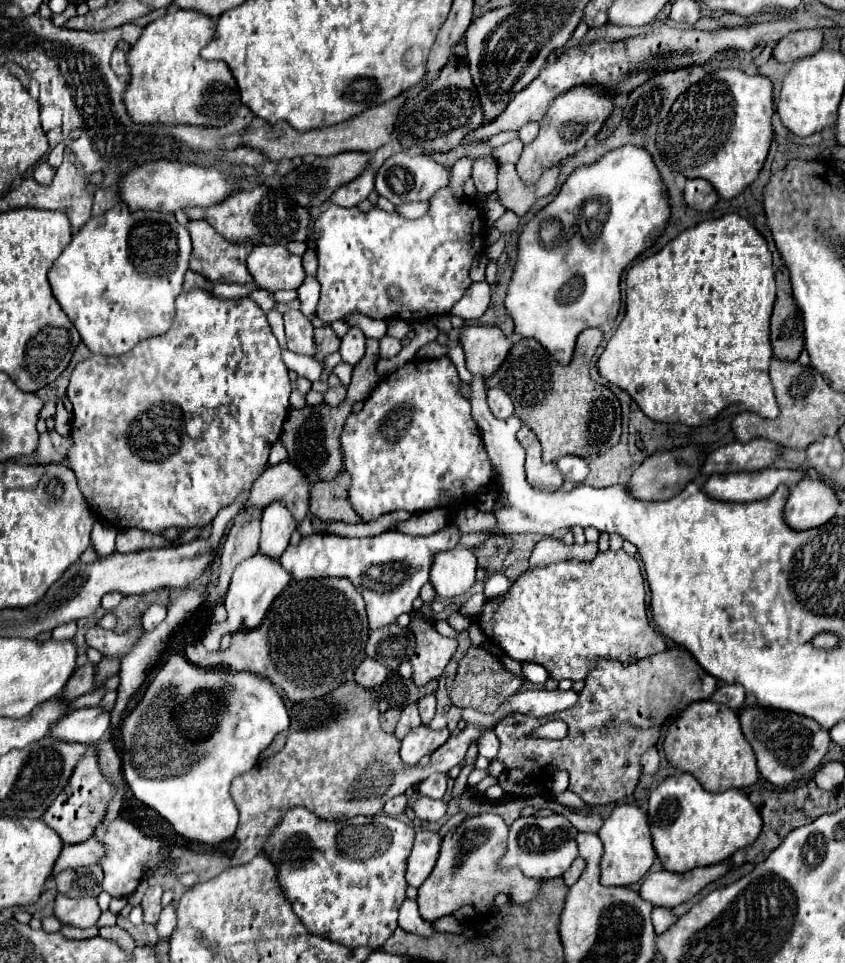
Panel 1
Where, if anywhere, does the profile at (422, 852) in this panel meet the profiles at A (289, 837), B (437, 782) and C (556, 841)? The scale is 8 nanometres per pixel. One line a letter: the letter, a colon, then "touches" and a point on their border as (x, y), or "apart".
A: touches (408, 858)
B: apart
C: apart

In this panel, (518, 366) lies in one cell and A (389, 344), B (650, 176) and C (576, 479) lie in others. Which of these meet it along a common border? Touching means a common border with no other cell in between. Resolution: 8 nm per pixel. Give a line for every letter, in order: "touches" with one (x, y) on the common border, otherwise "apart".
A: apart
B: touches (551, 354)
C: touches (570, 454)

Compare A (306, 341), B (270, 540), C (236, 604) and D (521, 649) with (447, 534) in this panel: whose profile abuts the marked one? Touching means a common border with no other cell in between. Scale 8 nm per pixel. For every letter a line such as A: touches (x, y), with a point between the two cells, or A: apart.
A: apart
B: touches (283, 551)
C: touches (285, 569)
D: apart

